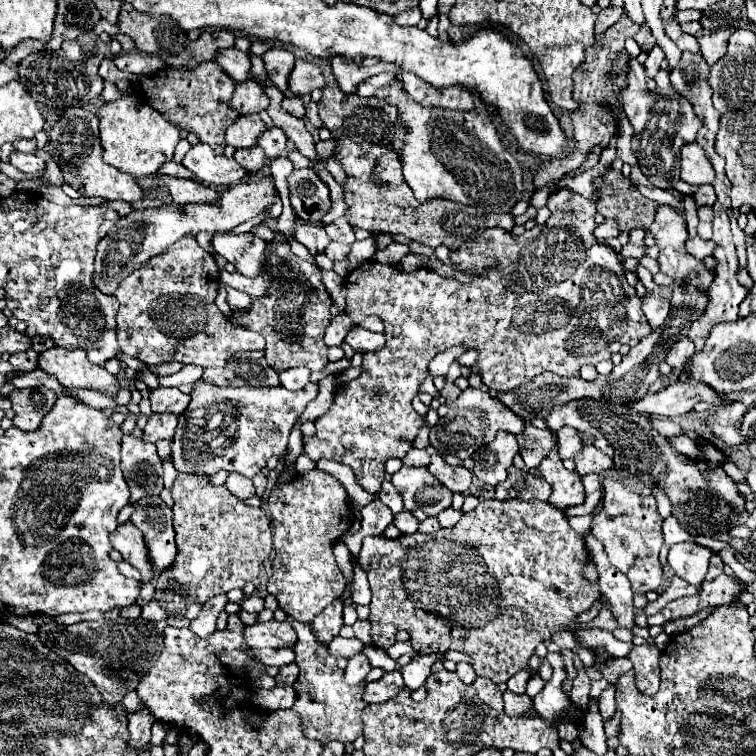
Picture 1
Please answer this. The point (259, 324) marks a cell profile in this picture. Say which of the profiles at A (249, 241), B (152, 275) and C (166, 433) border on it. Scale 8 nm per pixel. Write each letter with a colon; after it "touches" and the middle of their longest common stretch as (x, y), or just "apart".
A: touches (265, 262)
B: touches (249, 329)
C: apart

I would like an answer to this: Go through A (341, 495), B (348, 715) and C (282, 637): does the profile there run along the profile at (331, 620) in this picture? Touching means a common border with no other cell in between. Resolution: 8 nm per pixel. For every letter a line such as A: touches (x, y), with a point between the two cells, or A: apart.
A: touches (322, 610)
B: touches (316, 637)
C: apart

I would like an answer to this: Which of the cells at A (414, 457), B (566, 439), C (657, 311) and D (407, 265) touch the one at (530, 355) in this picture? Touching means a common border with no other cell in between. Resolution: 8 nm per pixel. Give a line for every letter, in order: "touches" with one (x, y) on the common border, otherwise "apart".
A: touches (407, 452)
B: apart
C: touches (645, 314)
D: touches (410, 271)

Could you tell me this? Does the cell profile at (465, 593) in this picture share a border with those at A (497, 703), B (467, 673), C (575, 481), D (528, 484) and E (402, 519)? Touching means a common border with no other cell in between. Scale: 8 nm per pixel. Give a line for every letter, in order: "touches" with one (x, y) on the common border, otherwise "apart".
A: touches (489, 678)
B: touches (474, 669)
C: touches (557, 508)
D: touches (521, 499)
E: touches (409, 533)

